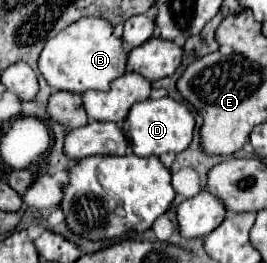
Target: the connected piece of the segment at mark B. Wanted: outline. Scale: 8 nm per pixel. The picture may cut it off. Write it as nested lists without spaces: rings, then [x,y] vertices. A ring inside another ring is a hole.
[[[87,16],[69,24],[45,44],[39,56],[39,70],[49,82],[49,86],[53,86],[55,90],[85,92],[89,90],[87,86],[105,86],[97,90],[109,90],[109,84],[115,78],[123,76],[127,70],[127,52],[123,48],[123,40],[115,36],[115,28],[109,20]]]

